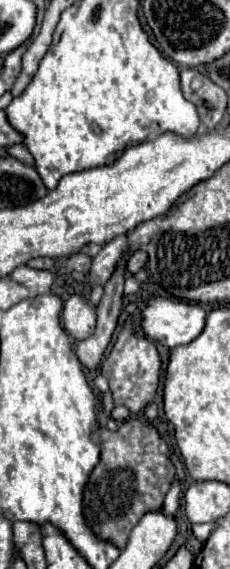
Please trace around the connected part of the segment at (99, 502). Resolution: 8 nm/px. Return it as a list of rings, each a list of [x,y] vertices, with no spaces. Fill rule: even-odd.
[[[128,418],[118,430],[98,428],[92,440],[100,448],[100,462],[84,486],[82,514],[100,540],[122,550],[140,518],[148,512],[162,510],[164,496],[174,480],[174,464],[166,442],[144,418]]]

